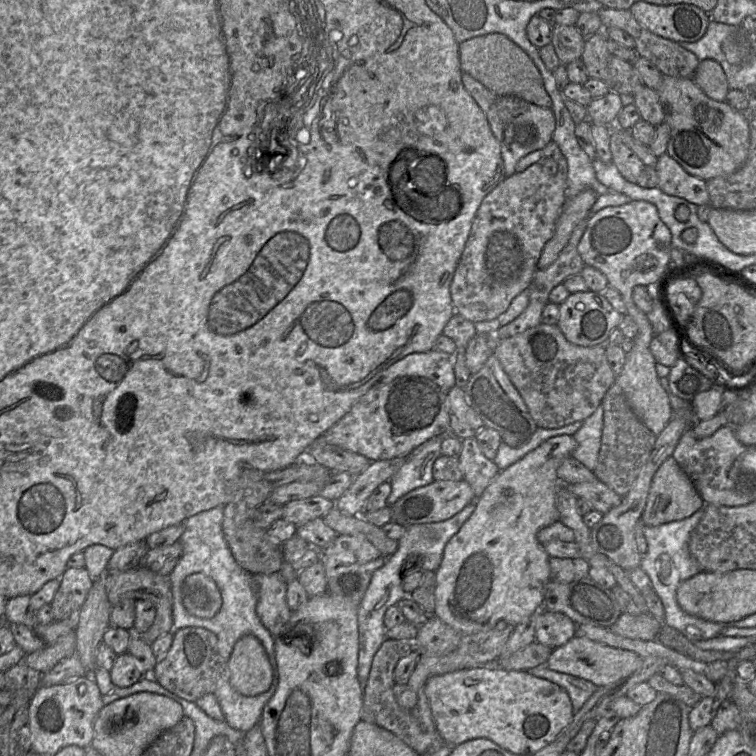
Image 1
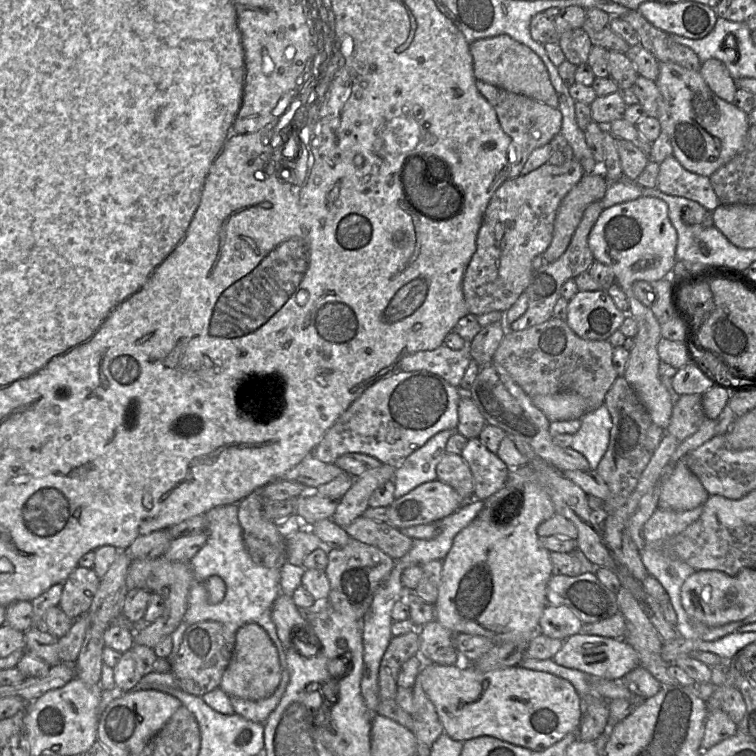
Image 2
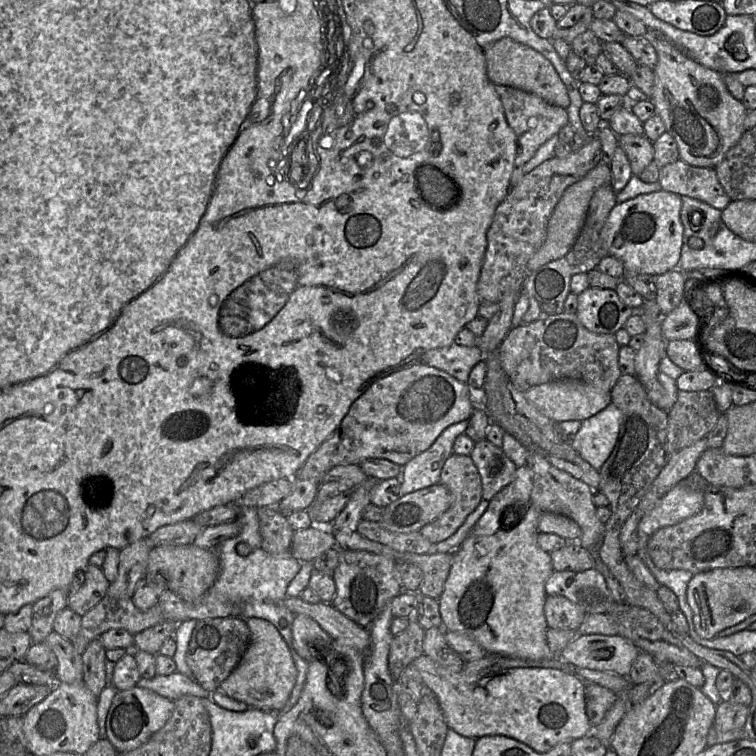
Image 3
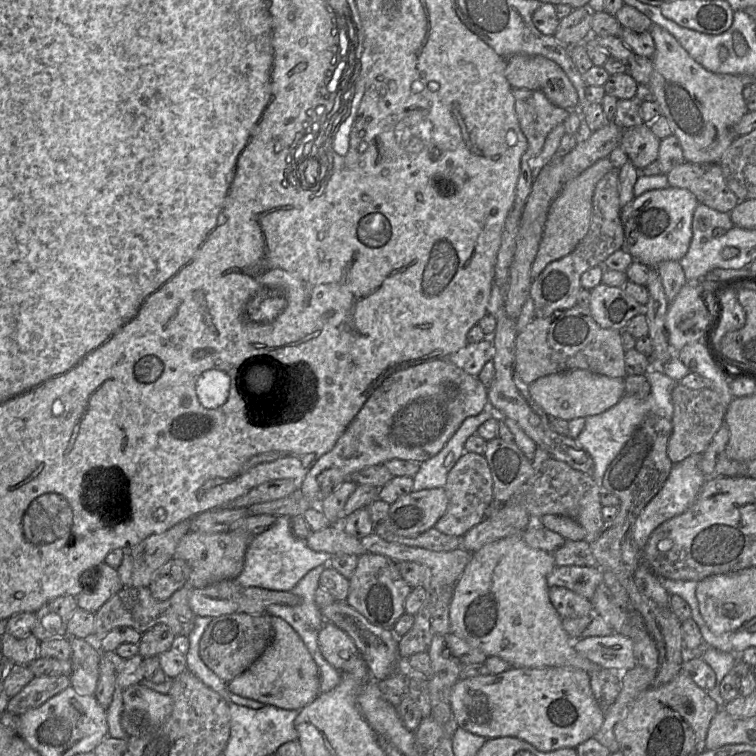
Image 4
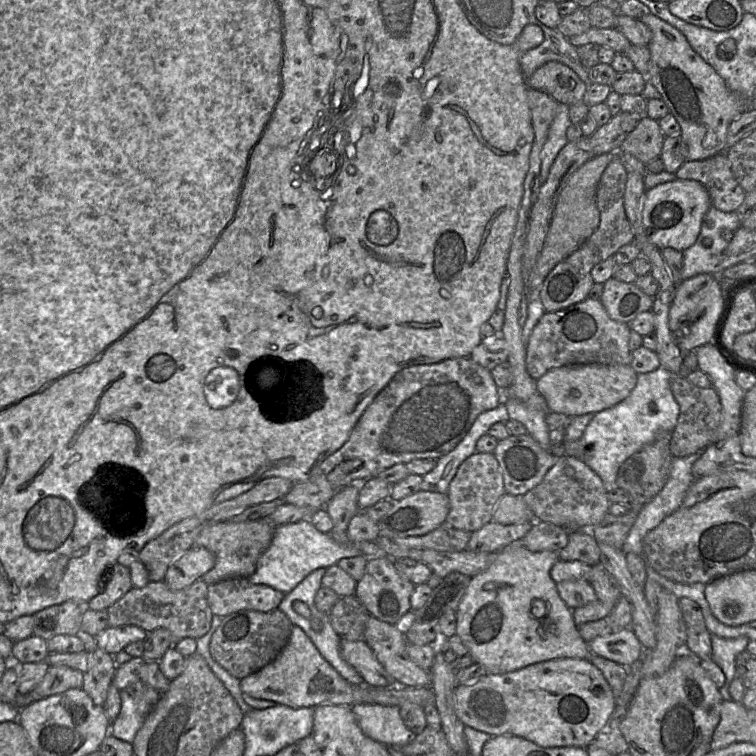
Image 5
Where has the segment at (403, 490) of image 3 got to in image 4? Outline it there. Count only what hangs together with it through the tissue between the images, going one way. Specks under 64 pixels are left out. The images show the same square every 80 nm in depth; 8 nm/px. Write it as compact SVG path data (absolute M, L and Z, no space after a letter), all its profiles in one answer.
M488 404L480 414L465 419L438 454L421 462L420 469L413 476L413 491L444 488L448 472L466 453L466 440L476 434L479 426L491 418L503 421L505 417Z

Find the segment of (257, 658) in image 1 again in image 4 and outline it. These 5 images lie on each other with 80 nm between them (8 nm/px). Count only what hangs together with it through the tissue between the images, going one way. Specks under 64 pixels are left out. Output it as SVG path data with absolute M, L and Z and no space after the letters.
M271 616L272 639L262 655L242 674L227 684L229 691L264 705L285 710L301 709L320 693L319 668L305 643L285 620Z

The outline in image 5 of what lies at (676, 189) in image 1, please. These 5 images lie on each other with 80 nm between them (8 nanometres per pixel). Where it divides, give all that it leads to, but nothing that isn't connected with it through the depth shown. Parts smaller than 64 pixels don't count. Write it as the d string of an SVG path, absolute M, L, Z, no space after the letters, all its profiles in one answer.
M725 152L704 160L686 161L675 175L677 179L702 183L710 195L712 207L723 212L737 211L746 197Z

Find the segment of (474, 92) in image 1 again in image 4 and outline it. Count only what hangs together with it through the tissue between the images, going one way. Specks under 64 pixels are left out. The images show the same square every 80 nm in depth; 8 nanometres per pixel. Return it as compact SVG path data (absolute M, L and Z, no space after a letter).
M513 88L512 92L515 98L515 111L520 128L527 139L527 148L521 158L520 174L516 185L515 201L513 205L514 209L523 210L535 179L532 170L534 158L540 153L548 134L557 125L562 124L567 119L570 111L551 103L541 91Z

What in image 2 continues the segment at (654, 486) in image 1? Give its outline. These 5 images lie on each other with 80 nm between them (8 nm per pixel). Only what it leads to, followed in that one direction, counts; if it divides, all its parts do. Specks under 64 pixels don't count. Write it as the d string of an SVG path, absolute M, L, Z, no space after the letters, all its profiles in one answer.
M680 461L661 481L658 508L687 511L703 506L708 497L699 479Z

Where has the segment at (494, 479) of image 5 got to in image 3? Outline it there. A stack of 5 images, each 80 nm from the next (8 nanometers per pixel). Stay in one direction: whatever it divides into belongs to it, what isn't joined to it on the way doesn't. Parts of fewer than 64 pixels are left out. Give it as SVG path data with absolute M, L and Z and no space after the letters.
M452 454L441 469L441 480L452 495L449 509L435 521L422 527L419 532L432 543L438 543L453 535L482 501L481 477L470 455Z

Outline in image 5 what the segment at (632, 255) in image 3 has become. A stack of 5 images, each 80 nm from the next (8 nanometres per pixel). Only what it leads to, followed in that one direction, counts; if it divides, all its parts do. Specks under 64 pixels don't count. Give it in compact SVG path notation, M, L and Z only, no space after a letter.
M675 179L670 182L659 184L646 191L642 211L642 223L648 240L660 248L671 247L679 251L690 248L697 240L704 217L712 207L710 195L705 186L691 179Z

